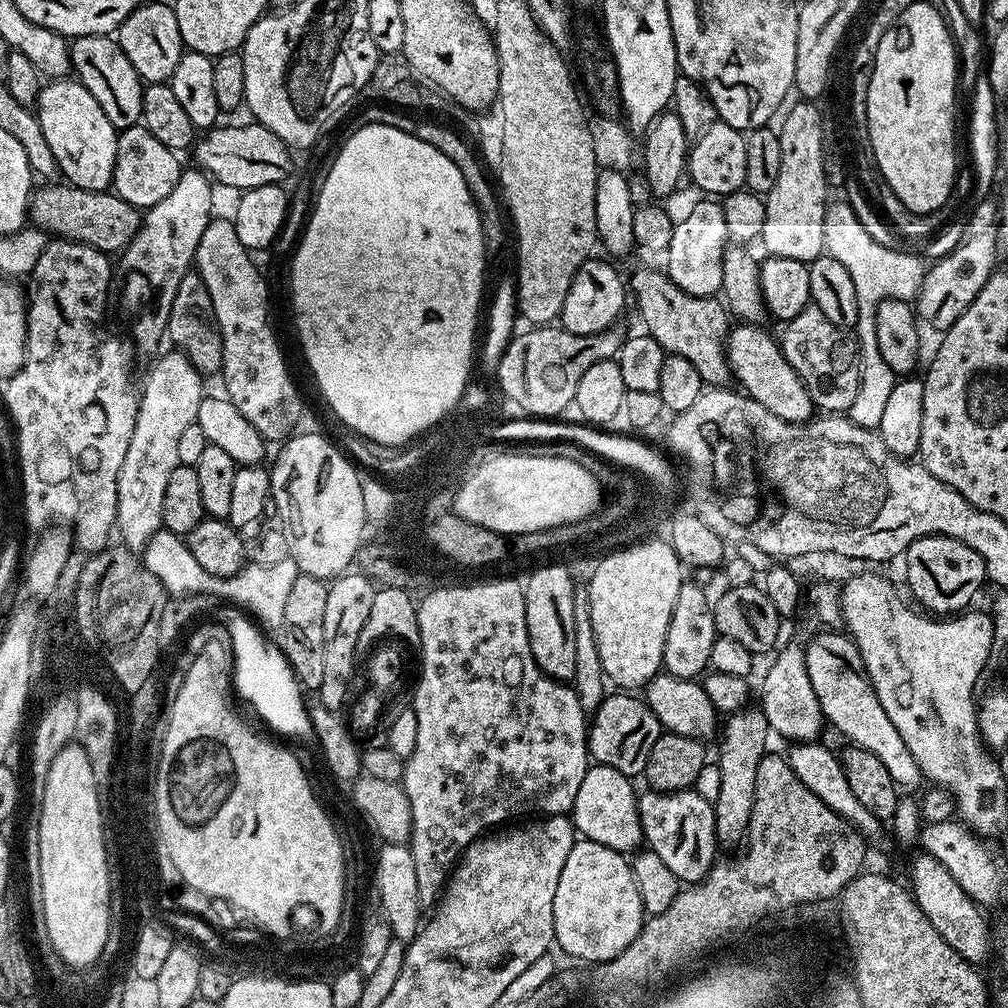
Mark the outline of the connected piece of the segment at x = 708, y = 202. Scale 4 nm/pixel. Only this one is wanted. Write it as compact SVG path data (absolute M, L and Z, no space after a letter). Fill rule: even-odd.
M712 198L700 199L704 200L698 201L681 220L679 217L675 221L666 253L666 274L686 294L715 297L723 286L723 252L730 245L726 214L723 203Z

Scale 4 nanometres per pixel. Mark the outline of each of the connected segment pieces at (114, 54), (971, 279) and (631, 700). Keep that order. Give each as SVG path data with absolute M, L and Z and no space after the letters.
M78 36L71 41L71 71L75 79L80 81L90 94L94 94L94 102L102 106L102 114L110 118L110 122L118 130L131 128L141 123L142 98L145 85L140 79L138 70L126 58L119 39L107 36Z
M995 231L976 236L969 235L967 241L960 245L948 257L932 265L924 275L923 285L914 304L917 317L936 328L951 329L952 324L966 309L972 305L982 286L996 271L998 254L1000 254L999 237Z
M616 690L613 693L613 696L612 693L605 695L596 713L591 715L588 725L588 755L597 764L605 764L630 778L636 778L643 773L650 758L650 750L654 750L654 742L658 742L662 729L654 710L650 710L647 699L640 697L639 700L636 697L639 695L628 690Z

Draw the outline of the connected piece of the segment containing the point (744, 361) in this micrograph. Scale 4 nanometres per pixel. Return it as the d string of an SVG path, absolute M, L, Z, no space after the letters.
M740 322L729 331L726 351L731 375L741 384L739 387L746 395L770 410L770 414L791 424L802 424L813 419L814 405L802 378L798 378L790 362L786 362L784 349L775 339L771 340L764 330L755 324Z

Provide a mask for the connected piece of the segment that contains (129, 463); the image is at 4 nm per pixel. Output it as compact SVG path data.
M171 350L152 369L148 372L148 377L144 380L144 388L139 389L138 395L140 397L140 409L136 415L136 421L134 422L134 434L130 434L130 450L126 450L126 458L122 462L122 470L118 470L118 506L116 507L116 522L115 527L120 528L120 536L122 539L123 547L131 548L133 550L142 550L150 542L150 538L154 538L156 532L161 531L163 525L163 503L166 497L166 486L169 485L170 474L174 473L176 467L180 466L180 459L178 458L178 445L182 438L182 434L190 427L190 425L196 423L196 415L198 414L198 406L203 402L206 389L204 389L205 377L195 366L184 357L183 352L179 350Z

